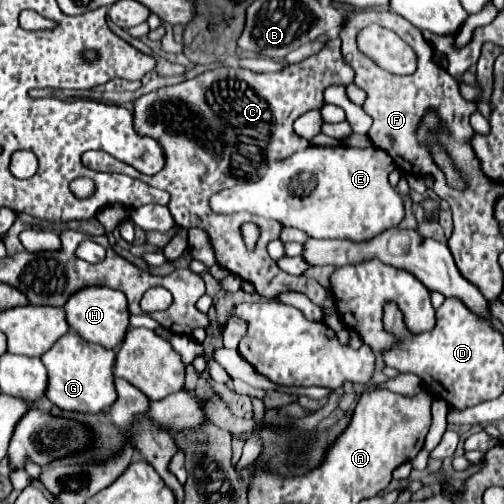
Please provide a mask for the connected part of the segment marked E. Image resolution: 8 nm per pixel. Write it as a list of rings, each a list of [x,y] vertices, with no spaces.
[[[309,146],[305,150],[295,152],[293,156],[271,164],[267,174],[255,184],[237,184],[235,188],[225,188],[211,196],[209,204],[215,214],[233,214],[233,212],[251,212],[263,218],[279,220],[283,226],[295,226],[307,232],[311,238],[349,238],[355,242],[369,240],[375,234],[397,226],[403,218],[403,198],[389,184],[387,176],[395,170],[395,164],[387,152],[369,146],[369,148],[353,148],[353,146]]]

